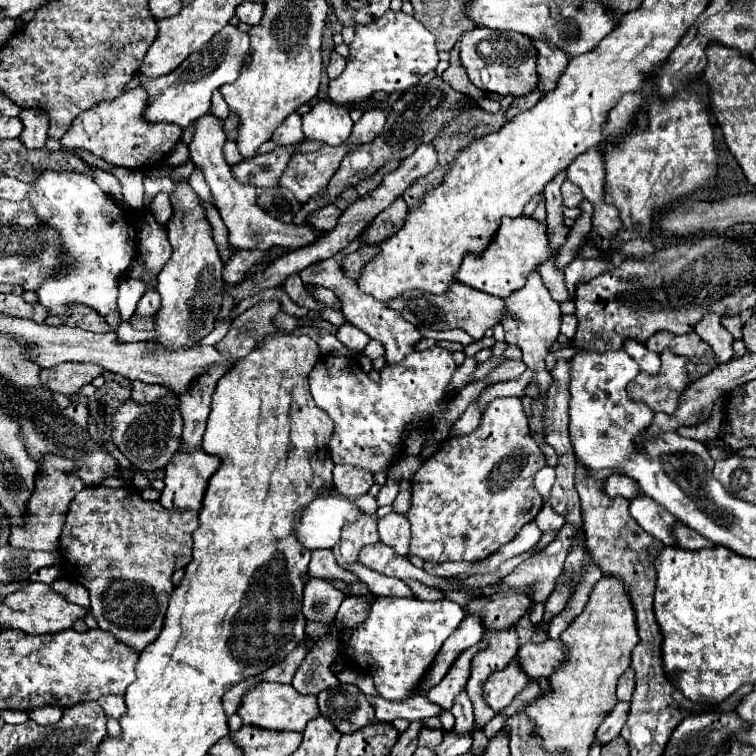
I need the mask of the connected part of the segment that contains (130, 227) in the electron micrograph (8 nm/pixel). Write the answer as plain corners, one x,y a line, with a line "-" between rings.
45,172
33,182
33,190
27,196
33,202
37,214
63,236
63,246
69,254
65,268
67,276
55,276
41,284
37,296
39,304
49,308
43,324
65,326
73,314
71,306
85,304
99,312
113,330
121,324
117,308
117,284
119,276
129,268
135,258
135,214
121,210
89,176
77,172

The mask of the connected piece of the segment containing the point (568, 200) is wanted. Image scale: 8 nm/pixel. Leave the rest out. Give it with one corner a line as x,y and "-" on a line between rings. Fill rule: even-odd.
569,180
563,182
561,192
563,192
563,204
565,204
567,208
577,208
577,206
585,200
583,194
581,194
581,188
575,186
575,184
569,182

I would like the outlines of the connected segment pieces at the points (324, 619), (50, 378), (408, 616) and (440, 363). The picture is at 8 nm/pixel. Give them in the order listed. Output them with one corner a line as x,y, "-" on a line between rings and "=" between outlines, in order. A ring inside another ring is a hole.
309,580
303,590
303,616
307,622
329,624
335,620
343,600
345,594
339,592
331,582
=
59,364
47,370
41,370
41,380
49,390
61,392
61,394
75,394
79,392
85,384
89,384
93,378
101,376
105,370
101,370
101,366
93,366
93,364
=
375,598
373,608
357,630
345,630
345,648
349,660
359,664
375,678
379,696
387,700
405,700
415,694
417,684
429,670
443,642
457,630
465,612
451,600
425,602
417,598
=
433,346
423,352
413,352
409,358
401,360
397,366
385,366
381,370
381,380
373,382
359,364
353,362
351,356
337,356
337,354
327,354
321,356
315,364
315,368
309,374
309,384
311,384
311,396
319,408
323,408
329,418
335,422
333,436
329,440
329,454
335,464
345,464
345,466
355,466
361,470
367,470
371,474
377,474
397,462
401,458
401,436
405,438
411,430
417,428
429,428
439,422
441,414
447,408
447,402
453,398
449,390
451,376
455,372
455,360
453,352
441,346

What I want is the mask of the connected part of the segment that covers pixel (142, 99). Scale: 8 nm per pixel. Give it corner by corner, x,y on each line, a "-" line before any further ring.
143,88
125,90
119,98
111,102
101,102
91,110
79,114
73,126
61,138
61,148
75,154
77,150
87,150
105,162
131,170
149,170
157,166
169,150
181,140
181,128
177,124
149,124
143,118
147,94

